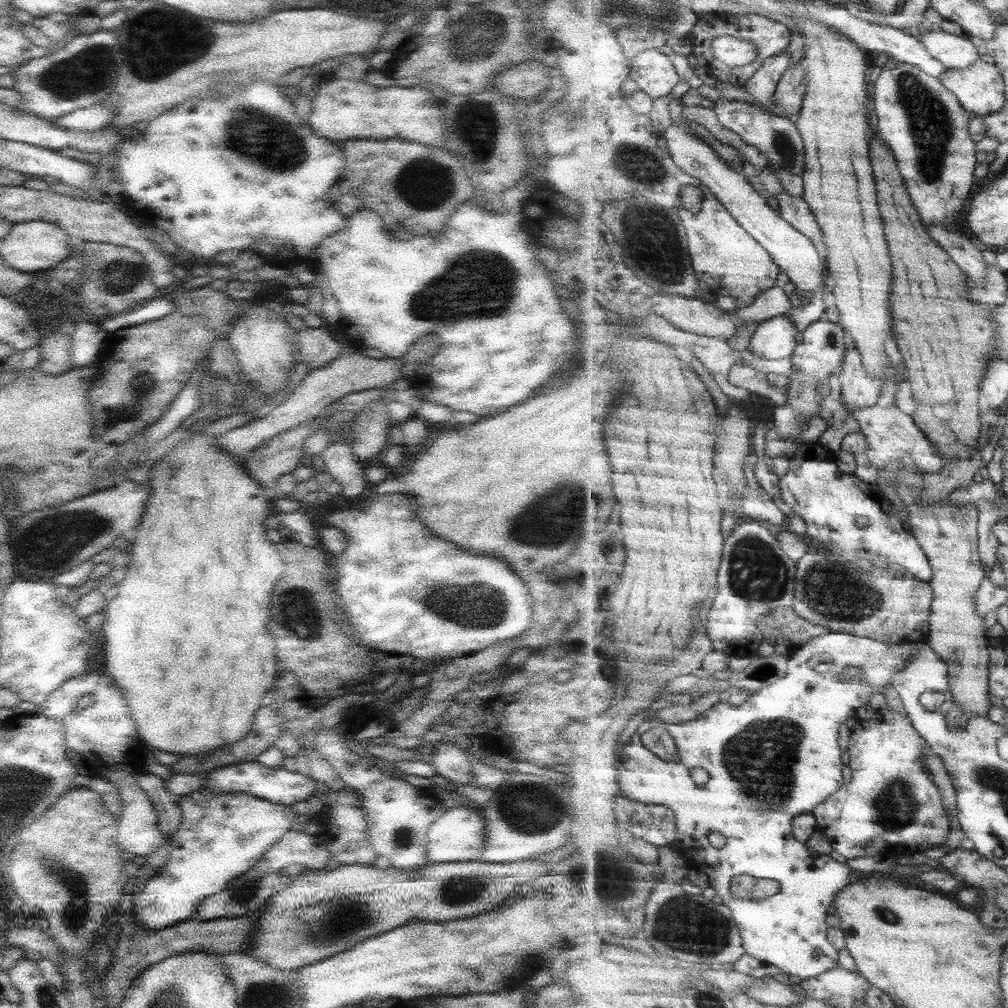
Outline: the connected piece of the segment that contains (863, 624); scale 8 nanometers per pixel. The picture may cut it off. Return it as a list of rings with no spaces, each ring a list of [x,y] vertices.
[[[821,549],[813,552],[805,553],[797,562],[795,600],[792,608],[801,617],[801,619],[813,622],[813,624],[821,624],[821,626],[829,626],[831,631],[845,633],[865,638],[872,638],[879,642],[885,643],[926,643],[930,635],[930,612],[932,603],[934,602],[934,589],[930,582],[919,580],[909,573],[901,574],[901,572],[889,569],[889,567],[879,567],[874,564],[869,571],[863,571],[855,563],[840,563],[830,559]]]

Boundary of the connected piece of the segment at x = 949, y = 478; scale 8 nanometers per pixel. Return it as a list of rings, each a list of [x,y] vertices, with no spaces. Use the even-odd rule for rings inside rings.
[[[977,448],[968,457],[957,460],[947,460],[945,469],[937,474],[927,473],[925,482],[923,482],[923,501],[926,502],[942,502],[949,498],[950,494],[959,491],[959,488],[965,488],[969,484],[973,484],[973,478],[978,472],[983,472],[983,449]]]

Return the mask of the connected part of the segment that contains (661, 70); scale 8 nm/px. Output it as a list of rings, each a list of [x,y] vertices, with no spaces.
[[[659,49],[644,50],[631,62],[630,82],[633,88],[646,92],[654,99],[669,96],[680,76],[673,66],[672,55],[663,54]]]

